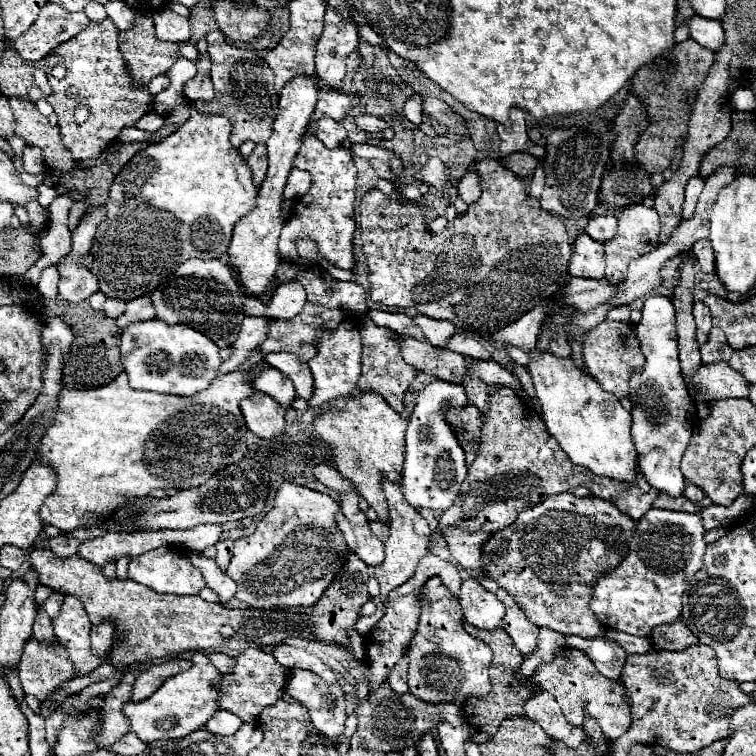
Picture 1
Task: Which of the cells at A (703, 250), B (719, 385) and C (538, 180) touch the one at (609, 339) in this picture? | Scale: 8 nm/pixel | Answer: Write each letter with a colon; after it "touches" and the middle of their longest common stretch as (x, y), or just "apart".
A: apart
B: apart
C: apart

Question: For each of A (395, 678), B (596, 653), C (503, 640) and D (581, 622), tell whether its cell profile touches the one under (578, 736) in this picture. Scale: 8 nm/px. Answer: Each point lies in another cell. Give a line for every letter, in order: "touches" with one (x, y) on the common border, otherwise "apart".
A: apart
B: apart
C: touches (526, 702)
D: apart

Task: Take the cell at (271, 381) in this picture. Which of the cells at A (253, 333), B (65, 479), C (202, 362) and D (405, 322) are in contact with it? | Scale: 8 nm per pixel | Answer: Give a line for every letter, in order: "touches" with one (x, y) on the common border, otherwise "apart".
A: apart
B: touches (256, 377)
C: apart
D: apart

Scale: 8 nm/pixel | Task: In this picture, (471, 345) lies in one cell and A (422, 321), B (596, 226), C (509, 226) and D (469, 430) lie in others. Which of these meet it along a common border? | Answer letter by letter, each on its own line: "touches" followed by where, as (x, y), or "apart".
A: touches (449, 337)
B: apart
C: touches (470, 336)
D: apart

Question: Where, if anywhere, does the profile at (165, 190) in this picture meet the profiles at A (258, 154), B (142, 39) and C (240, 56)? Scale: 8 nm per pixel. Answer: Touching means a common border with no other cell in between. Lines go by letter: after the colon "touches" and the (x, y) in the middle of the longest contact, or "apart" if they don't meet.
A: touches (251, 172)
B: touches (174, 64)
C: touches (224, 115)

